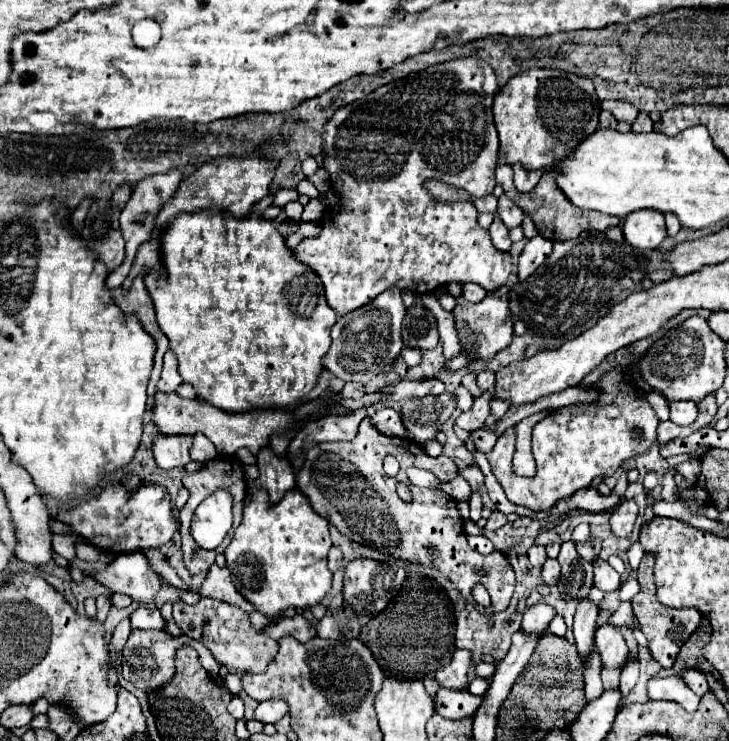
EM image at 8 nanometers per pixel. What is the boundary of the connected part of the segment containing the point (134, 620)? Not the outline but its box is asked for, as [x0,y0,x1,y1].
[131,607,163,629]

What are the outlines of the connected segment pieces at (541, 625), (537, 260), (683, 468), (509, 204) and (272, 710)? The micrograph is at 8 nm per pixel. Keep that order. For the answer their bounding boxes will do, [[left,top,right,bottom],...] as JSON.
[[523,603,555,633],[518,235,553,282],[677,459,701,483],[497,195,523,229],[255,699,289,723]]

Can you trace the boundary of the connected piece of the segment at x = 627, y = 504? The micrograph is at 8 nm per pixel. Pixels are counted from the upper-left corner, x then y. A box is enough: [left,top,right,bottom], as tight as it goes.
[611,499,639,539]

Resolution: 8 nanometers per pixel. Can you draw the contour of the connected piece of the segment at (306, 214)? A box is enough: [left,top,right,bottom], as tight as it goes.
[301,199,323,221]

